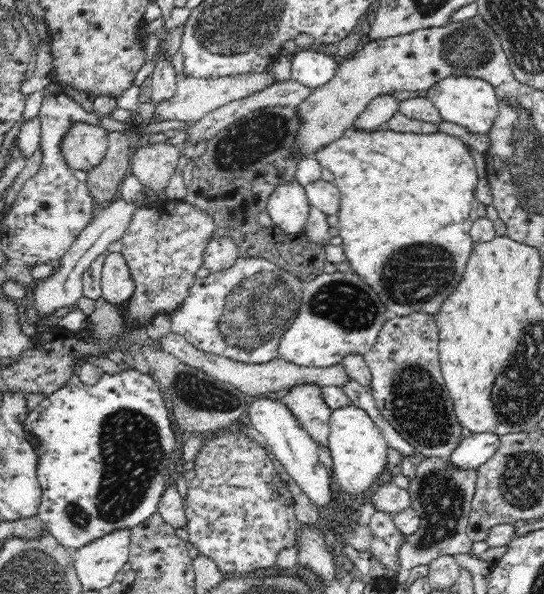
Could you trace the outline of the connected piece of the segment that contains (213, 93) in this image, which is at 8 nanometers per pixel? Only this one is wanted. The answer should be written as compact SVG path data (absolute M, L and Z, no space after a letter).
M246 72L244 74L230 74L230 76L211 76L211 78L198 78L196 76L186 76L180 78L176 92L168 99L159 103L155 103L155 116L159 120L181 120L186 123L195 123L209 112L220 108L233 100L238 100L278 81L275 76L265 72Z

